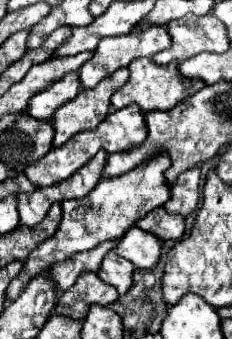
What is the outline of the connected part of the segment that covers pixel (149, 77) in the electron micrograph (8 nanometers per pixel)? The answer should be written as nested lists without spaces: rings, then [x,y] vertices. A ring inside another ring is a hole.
[[[136,58],[128,66],[130,78],[128,82],[116,90],[116,94],[110,98],[114,108],[124,108],[128,104],[138,104],[142,112],[152,110],[170,110],[176,104],[180,104],[184,98],[196,94],[200,88],[204,88],[204,82],[200,80],[186,80],[178,74],[178,62],[172,62],[170,66],[158,66],[152,58]]]

